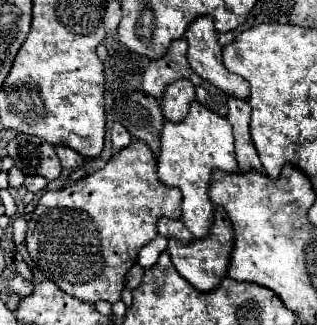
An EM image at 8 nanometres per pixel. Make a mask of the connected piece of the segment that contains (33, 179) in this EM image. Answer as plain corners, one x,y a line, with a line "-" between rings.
27,175
27,179
25,179
25,187
27,187
31,193
43,191
45,185
47,185
47,179
43,179
43,177
39,177
39,175

